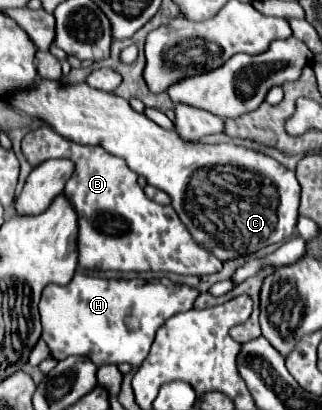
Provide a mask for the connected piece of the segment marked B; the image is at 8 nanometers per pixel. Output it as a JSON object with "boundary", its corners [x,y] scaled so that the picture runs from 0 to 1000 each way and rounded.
{"boundary":[[[130,305],[99,315],[68,339],[68,373],[99,407],[149,393],[149,388],[217,388],[230,398],[230,427],[205,441],[199,480],[230,500],[242,524],[242,646],[261,656],[311,656],[311,661],[503,661],[540,671],[652,671],[689,656],[689,637],[665,632],[652,612],[627,607],[602,593],[534,500],[491,500],[466,490],[441,456],[429,451],[429,427],[398,412],[398,402],[311,359],[255,359],[186,334],[155,310]]]}

